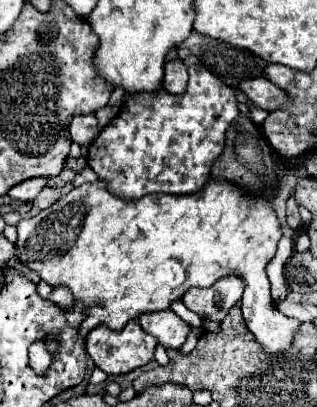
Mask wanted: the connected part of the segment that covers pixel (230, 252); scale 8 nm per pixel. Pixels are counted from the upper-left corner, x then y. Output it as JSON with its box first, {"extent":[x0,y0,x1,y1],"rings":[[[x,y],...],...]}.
{"extent":[16,179,300,353],"rings":[[[208,179],[208,183],[198,191],[198,193],[192,193],[192,195],[166,195],[166,193],[154,193],[154,195],[146,195],[138,201],[124,201],[124,199],[118,199],[116,195],[112,195],[106,187],[104,181],[94,181],[94,183],[84,183],[80,187],[74,187],[68,195],[64,195],[62,199],[58,199],[52,207],[40,211],[36,217],[30,217],[30,219],[22,219],[18,225],[18,241],[16,241],[16,255],[18,259],[28,265],[32,271],[36,271],[46,283],[50,285],[70,285],[72,293],[74,293],[74,299],[80,299],[84,305],[86,305],[86,321],[82,323],[80,327],[80,333],[86,335],[88,331],[92,331],[96,325],[104,323],[108,325],[110,329],[114,331],[120,331],[124,329],[124,325],[130,321],[130,319],[136,319],[138,315],[142,313],[150,313],[150,311],[162,311],[162,309],[168,309],[170,303],[174,299],[180,299],[186,289],[190,287],[210,287],[212,281],[218,281],[220,277],[226,277],[226,275],[238,275],[246,281],[246,307],[242,307],[244,311],[244,321],[248,325],[248,329],[256,335],[256,339],[260,341],[262,347],[266,347],[264,351],[266,353],[284,353],[286,349],[290,349],[290,341],[300,325],[300,321],[296,319],[288,319],[286,315],[282,315],[274,303],[272,303],[272,297],[270,297],[270,281],[268,281],[268,275],[266,275],[266,265],[270,263],[270,259],[274,257],[276,253],[276,245],[282,237],[282,227],[280,227],[280,221],[276,217],[276,211],[272,207],[272,197],[268,195],[252,195],[250,191],[238,187],[236,183],[232,181],[226,181],[226,179]]]}

